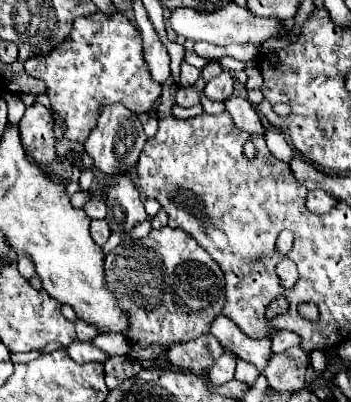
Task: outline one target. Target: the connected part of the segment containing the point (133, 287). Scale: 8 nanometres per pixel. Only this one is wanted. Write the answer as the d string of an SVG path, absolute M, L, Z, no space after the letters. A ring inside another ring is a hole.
M164 227L160 231L150 231L142 239L126 237L114 251L106 257L106 283L108 289L116 295L118 305L124 307L132 317L132 329L128 329L128 341L150 345L162 343L168 349L174 343L184 343L196 339L204 333L210 333L212 317L222 313L226 303L224 295L224 275L216 261L192 239L190 233L182 229Z

